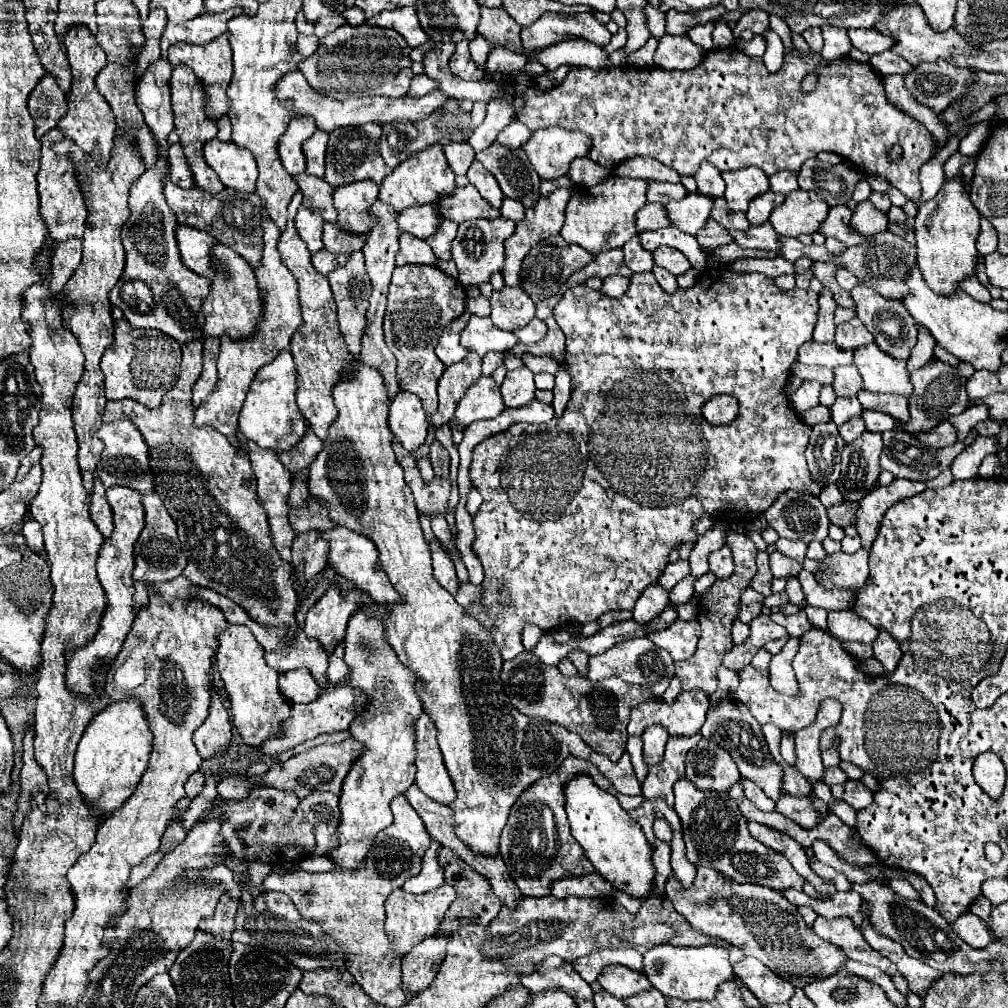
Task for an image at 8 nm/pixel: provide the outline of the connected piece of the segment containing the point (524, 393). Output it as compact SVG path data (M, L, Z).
M522 366L518 370L512 370L506 374L504 382L500 384L500 392L504 398L504 404L508 408L520 408L534 400L534 374Z

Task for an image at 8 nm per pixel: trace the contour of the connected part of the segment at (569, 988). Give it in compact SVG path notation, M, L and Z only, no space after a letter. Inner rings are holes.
M548 956L544 958L532 974L522 974L520 982L530 992L544 992L544 990L564 990L572 998L592 1000L592 988L580 978L580 974L572 968L570 962Z

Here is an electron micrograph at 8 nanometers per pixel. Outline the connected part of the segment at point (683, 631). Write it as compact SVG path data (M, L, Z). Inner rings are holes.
M676 620L672 626L650 632L648 638L658 646L664 648L674 660L688 660L696 652L696 644L700 638L700 624L694 620L682 622Z

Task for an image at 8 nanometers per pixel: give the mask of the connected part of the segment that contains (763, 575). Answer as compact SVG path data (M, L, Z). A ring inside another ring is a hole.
M758 552L756 564L758 564L758 572L750 582L750 588L760 592L762 596L768 596L770 586L772 586L772 572L770 572L770 566L768 566L768 552Z

